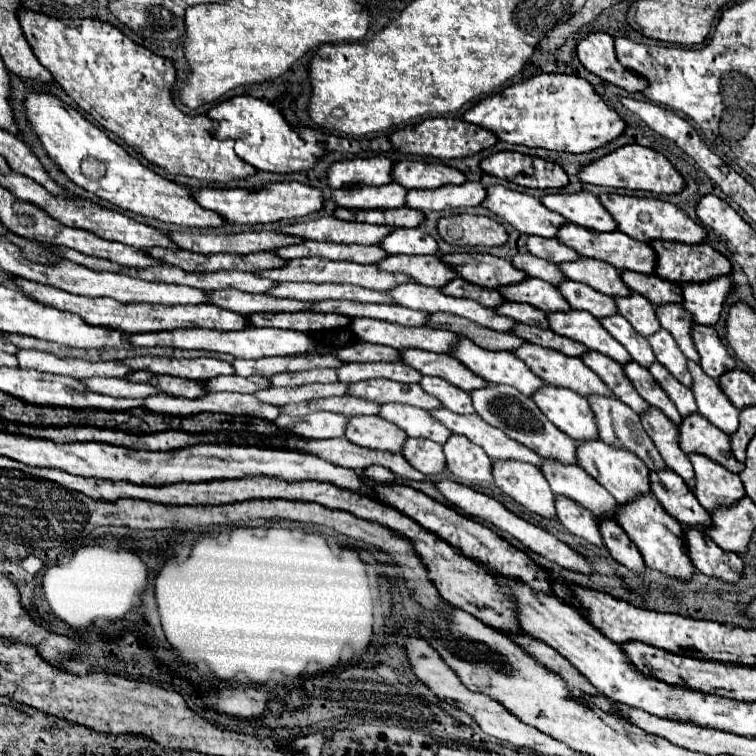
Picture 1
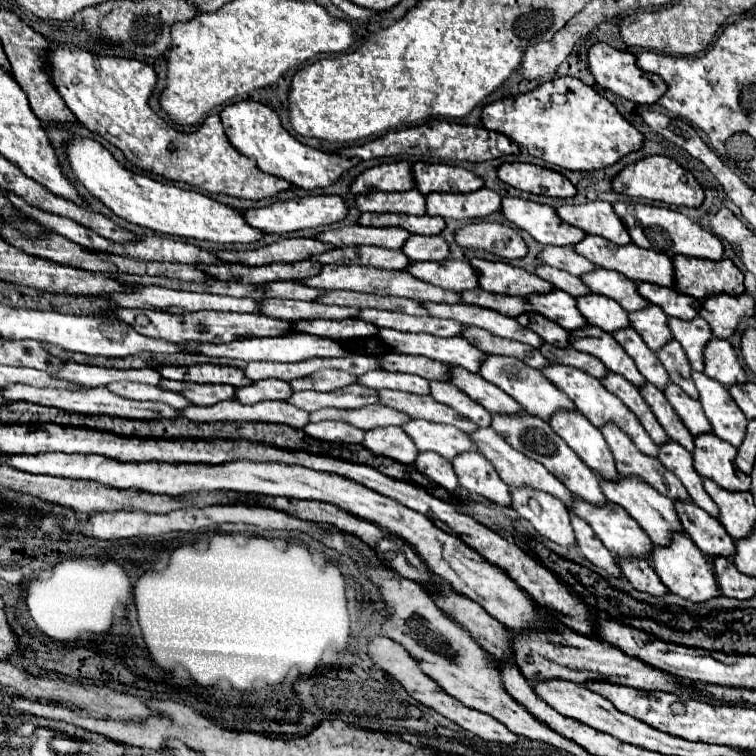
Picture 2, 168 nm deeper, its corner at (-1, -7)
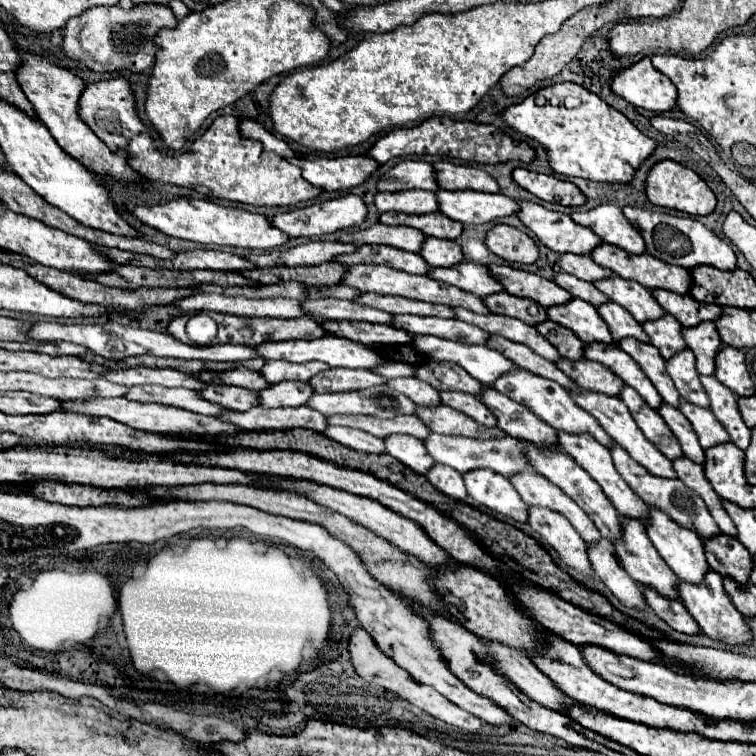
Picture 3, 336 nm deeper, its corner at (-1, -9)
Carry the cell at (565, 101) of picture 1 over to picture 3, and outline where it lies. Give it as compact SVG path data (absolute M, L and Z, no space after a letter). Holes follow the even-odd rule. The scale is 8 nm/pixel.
M563 82L541 88L503 112L505 122L517 132L541 142L557 174L579 176L595 182L629 184L635 170L655 152L655 142L639 132L621 112L579 84Z

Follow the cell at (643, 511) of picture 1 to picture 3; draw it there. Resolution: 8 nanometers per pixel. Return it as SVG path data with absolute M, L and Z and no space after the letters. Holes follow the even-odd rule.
M709 572L705 576L705 582L703 584L687 584L687 582L681 582L679 586L679 592L681 592L681 602L683 606L689 610L689 614L697 620L697 624L701 626L701 632L707 634L709 638L713 640L721 640L725 644L731 644L731 646L739 646L739 644L751 644L753 640L753 634L751 634L751 628L749 624L745 622L745 618L737 612L737 608L733 606L733 602L729 600L729 596L725 596L725 590L723 590L723 578L717 574L717 572Z

